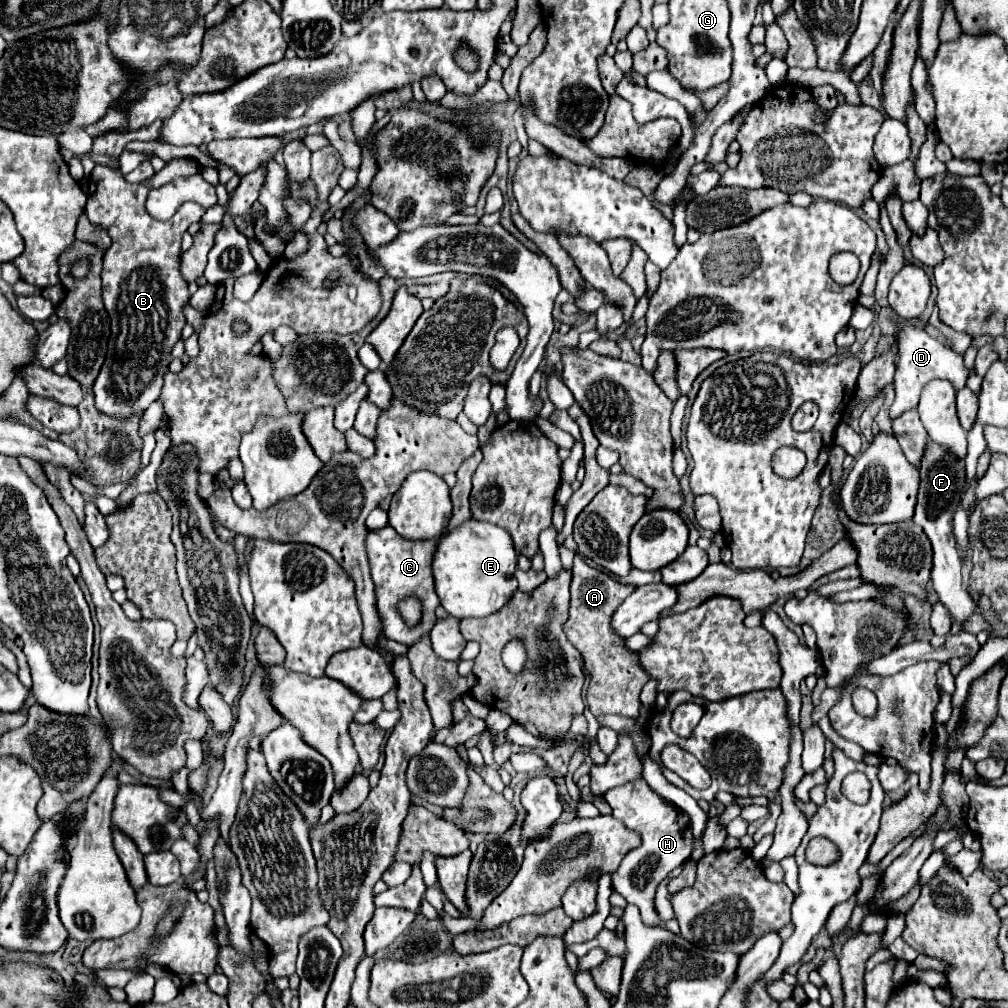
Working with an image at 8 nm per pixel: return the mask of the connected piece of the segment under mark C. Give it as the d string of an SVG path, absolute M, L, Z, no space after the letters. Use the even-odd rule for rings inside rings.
M390 526L378 532L368 532L368 538L366 538L368 558L370 558L370 568L372 568L372 580L376 586L378 612L384 622L386 638L392 638L400 644L410 646L416 640L420 640L420 636L432 630L432 624L436 622L434 610L440 604L434 590L434 576L432 576L432 558L434 558L436 542L438 540L406 540L398 536L398 532L392 530ZM404 596L416 596L422 602L424 614L420 618L420 624L416 624L416 628L406 626L404 620L400 620L400 612L396 612L396 600L404 600Z

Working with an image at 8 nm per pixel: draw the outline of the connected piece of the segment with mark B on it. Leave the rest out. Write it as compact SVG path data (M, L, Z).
M174 158L170 160L158 174L154 174L148 180L148 186L144 182L140 184L130 184L122 178L120 170L110 170L108 166L94 166L90 180L88 180L88 202L86 202L86 214L92 224L98 224L108 230L112 236L112 246L104 254L104 270L102 270L102 300L104 306L110 314L110 344L108 344L108 354L102 364L102 370L92 386L94 392L94 402L96 408L116 420L126 420L128 416L144 412L158 396L162 390L162 376L168 370L168 364L172 360L170 352L172 346L178 342L182 326L186 324L182 306L188 302L188 284L180 276L180 240L182 232L188 230L190 224L200 222L204 216L204 208L198 206L196 202L184 202L176 214L162 222L162 220L152 220L152 216L146 210L146 198L150 192L150 186L164 186L172 182L174 178L186 178L194 174L202 174L204 166L196 162L194 158Z

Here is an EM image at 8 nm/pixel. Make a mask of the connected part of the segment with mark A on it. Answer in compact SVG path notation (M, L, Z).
M578 554L574 556L572 566L572 600L570 600L570 618L564 626L568 640L578 648L584 658L584 666L590 672L590 684L586 690L588 708L594 716L600 714L622 714L630 718L638 718L640 708L640 692L646 684L648 676L642 670L636 652L624 648L624 640L620 640L612 628L610 620L614 610L624 602L626 596L634 592L634 586L624 586L604 574L588 566Z

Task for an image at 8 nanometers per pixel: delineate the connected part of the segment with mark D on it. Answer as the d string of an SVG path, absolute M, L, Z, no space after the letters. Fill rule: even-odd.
M892 320L898 326L898 340L900 340L900 348L898 348L898 360L896 360L896 376L894 376L894 390L896 390L896 398L888 410L890 420L898 418L900 414L904 414L906 410L912 410L918 400L920 400L920 392L924 388L924 384L928 384L928 380L932 378L942 378L942 380L950 380L954 384L956 390L966 386L966 378L968 378L968 370L964 366L964 360L960 354L956 354L952 348L946 348L942 342L934 340L932 336L928 336L924 332L924 328L920 326L912 326L908 320Z

